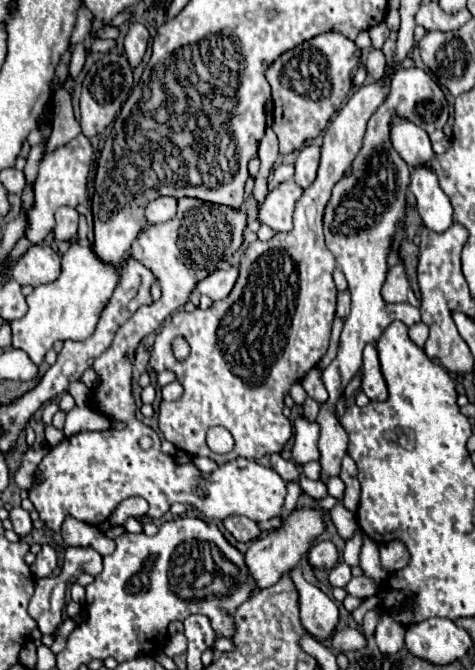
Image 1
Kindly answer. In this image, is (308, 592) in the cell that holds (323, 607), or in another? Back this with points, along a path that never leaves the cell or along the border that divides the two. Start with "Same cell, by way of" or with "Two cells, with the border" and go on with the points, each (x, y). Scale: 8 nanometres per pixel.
Same cell, by way of (316, 592)

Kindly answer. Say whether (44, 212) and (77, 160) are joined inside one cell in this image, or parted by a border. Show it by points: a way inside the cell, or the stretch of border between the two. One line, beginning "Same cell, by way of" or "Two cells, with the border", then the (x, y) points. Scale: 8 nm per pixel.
Same cell, by way of (64, 197), (66, 183)

